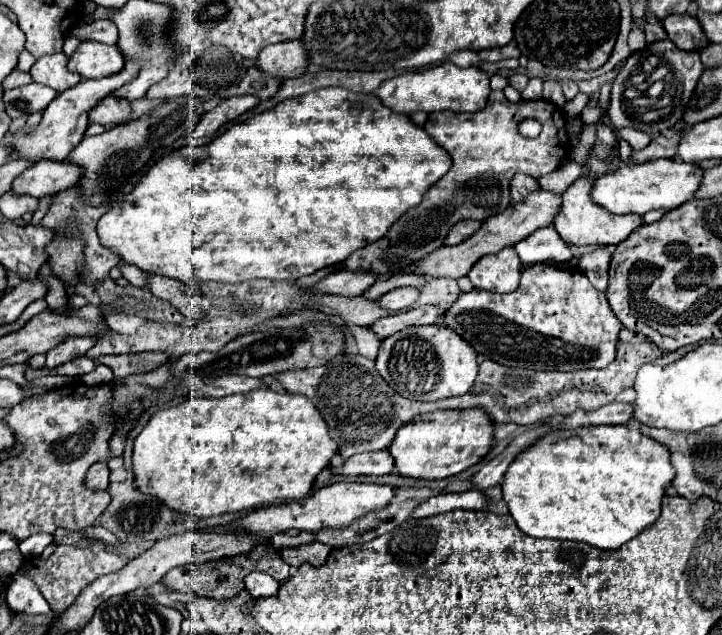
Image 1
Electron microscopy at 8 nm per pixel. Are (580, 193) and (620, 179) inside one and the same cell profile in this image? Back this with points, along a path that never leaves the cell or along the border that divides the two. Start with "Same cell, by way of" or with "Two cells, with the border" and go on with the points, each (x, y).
Two cells, with the border (599, 176), (591, 190), (592, 199), (596, 203), (599, 203), (604, 209), (608, 209), (609, 212), (621, 216), (628, 213), (640, 216)

